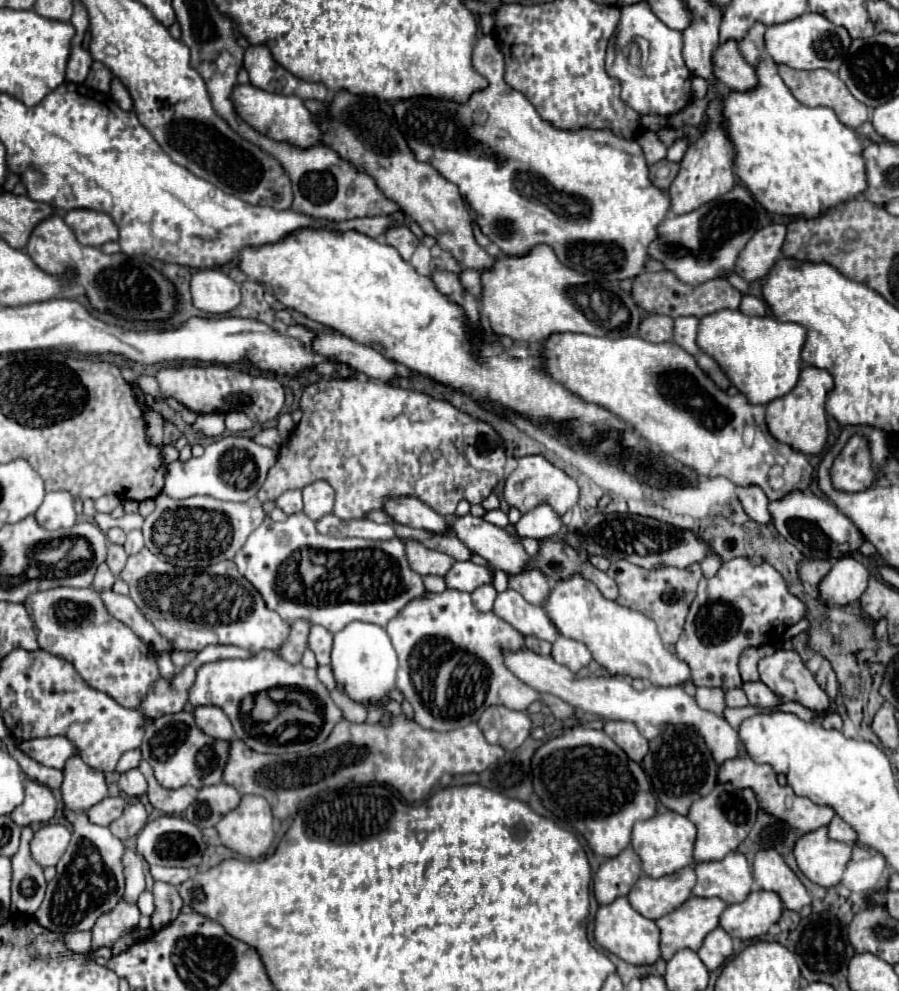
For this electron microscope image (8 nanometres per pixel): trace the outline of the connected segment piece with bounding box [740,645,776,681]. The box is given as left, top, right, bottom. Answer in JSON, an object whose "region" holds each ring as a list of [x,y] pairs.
{"region":[[[772,645],[750,647],[740,657],[740,675],[742,681],[758,681],[758,661],[772,655],[776,649]]]}

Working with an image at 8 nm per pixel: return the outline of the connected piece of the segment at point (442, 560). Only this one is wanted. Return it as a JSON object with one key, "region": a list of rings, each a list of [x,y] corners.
{"region":[[[416,541],[406,543],[406,555],[408,555],[410,567],[416,573],[420,573],[422,577],[424,575],[440,575],[440,577],[444,577],[450,571],[450,567],[454,565],[454,559],[450,555],[426,549],[424,545],[418,545]]]}

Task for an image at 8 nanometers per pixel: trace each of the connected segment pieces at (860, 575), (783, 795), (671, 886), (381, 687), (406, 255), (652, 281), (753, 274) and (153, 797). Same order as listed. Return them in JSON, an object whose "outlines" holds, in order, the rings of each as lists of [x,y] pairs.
{"outlines":[[[[842,557],[834,563],[830,573],[820,583],[820,601],[834,603],[834,605],[848,605],[858,601],[860,595],[866,591],[870,579],[870,569],[852,559]]],[[[740,743],[740,749],[738,749],[738,757],[730,759],[730,761],[724,761],[720,767],[718,767],[718,783],[732,783],[736,789],[752,789],[758,803],[760,803],[760,809],[772,817],[778,817],[782,821],[788,821],[788,825],[792,825],[794,829],[802,831],[802,833],[810,833],[822,825],[828,825],[830,819],[834,817],[834,811],[830,807],[820,807],[820,805],[814,805],[810,799],[806,797],[798,797],[790,785],[778,785],[776,781],[776,771],[770,767],[770,765],[760,765],[756,763],[744,749],[744,745]]],[[[692,865],[660,879],[640,877],[630,889],[628,901],[640,915],[656,921],[662,915],[680,907],[690,897],[694,883],[696,873]]],[[[354,621],[346,625],[342,631],[334,635],[330,665],[332,665],[336,687],[352,701],[360,703],[364,709],[380,709],[392,701],[388,693],[396,689],[398,655],[384,627],[364,621]]],[[[398,225],[398,227],[388,229],[388,231],[386,231],[384,241],[386,241],[388,245],[396,247],[404,261],[410,261],[410,257],[412,257],[412,253],[414,253],[414,249],[416,249],[416,247],[418,247],[418,243],[420,243],[420,241],[418,241],[418,237],[416,237],[416,235],[414,235],[406,225]]],[[[658,271],[658,273],[640,273],[638,277],[634,277],[632,283],[632,297],[636,301],[638,307],[646,309],[648,313],[654,315],[668,315],[672,319],[684,317],[684,315],[694,315],[694,317],[706,317],[712,315],[720,309],[732,309],[736,311],[740,307],[742,295],[740,291],[736,291],[724,277],[720,279],[712,279],[706,281],[702,285],[686,285],[682,283],[674,273],[670,271]]],[[[784,225],[762,227],[758,233],[754,233],[746,249],[742,249],[742,253],[738,255],[734,271],[748,283],[756,279],[764,279],[780,257],[784,235],[786,235]]],[[[140,761],[138,769],[146,775],[146,781],[148,781],[148,801],[152,803],[154,809],[158,809],[162,813],[168,813],[168,815],[180,815],[180,813],[184,813],[186,807],[198,795],[198,791],[194,787],[190,787],[190,785],[174,789],[174,791],[160,787],[158,781],[154,779],[152,771],[150,771],[150,765],[146,761]]]]}

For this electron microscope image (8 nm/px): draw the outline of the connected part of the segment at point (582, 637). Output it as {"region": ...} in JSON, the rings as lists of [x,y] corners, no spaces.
{"region":[[[580,573],[558,583],[552,589],[544,609],[550,621],[554,621],[554,627],[564,637],[582,641],[590,649],[592,657],[610,675],[646,679],[656,687],[682,687],[692,679],[690,667],[676,653],[666,649],[652,619],[638,611],[626,609],[616,601],[604,599],[602,593]]]}

